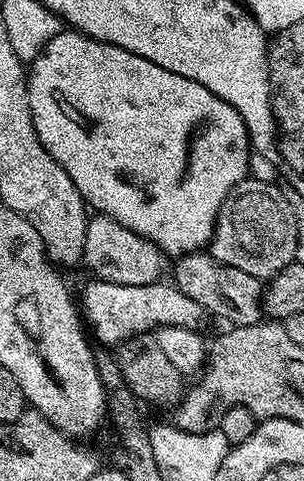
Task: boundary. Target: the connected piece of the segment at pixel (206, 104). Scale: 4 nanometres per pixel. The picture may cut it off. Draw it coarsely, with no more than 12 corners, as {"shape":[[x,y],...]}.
{"shape":[[63,29],[36,137],[87,208],[202,251],[247,178],[228,101]]}

